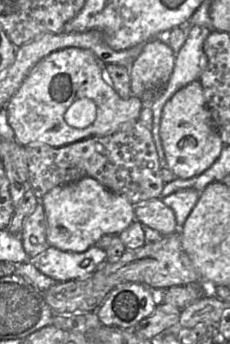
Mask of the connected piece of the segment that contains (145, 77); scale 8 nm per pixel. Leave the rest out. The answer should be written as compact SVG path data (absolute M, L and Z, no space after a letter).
M151 39L147 41L139 56L129 67L132 95L142 99L143 94L147 90L161 89L163 91L173 72L175 56L176 54L166 41L162 41L161 39Z

